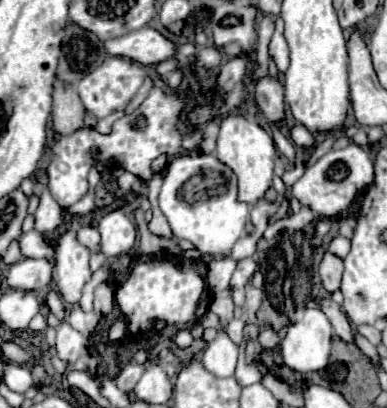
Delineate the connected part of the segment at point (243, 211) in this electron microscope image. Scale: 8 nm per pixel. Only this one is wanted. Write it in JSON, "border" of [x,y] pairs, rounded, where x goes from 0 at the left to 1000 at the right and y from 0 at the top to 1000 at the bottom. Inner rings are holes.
{"border":[[[478,377],[437,392],[421,456],[406,480],[411,510],[432,534],[442,569],[463,588],[494,593],[514,618],[592,618],[602,598],[623,583],[633,549],[643,544],[643,505],[612,485],[612,431],[566,397],[550,377]],[[514,431],[519,461],[478,461],[478,485],[468,480],[473,456]]]}

